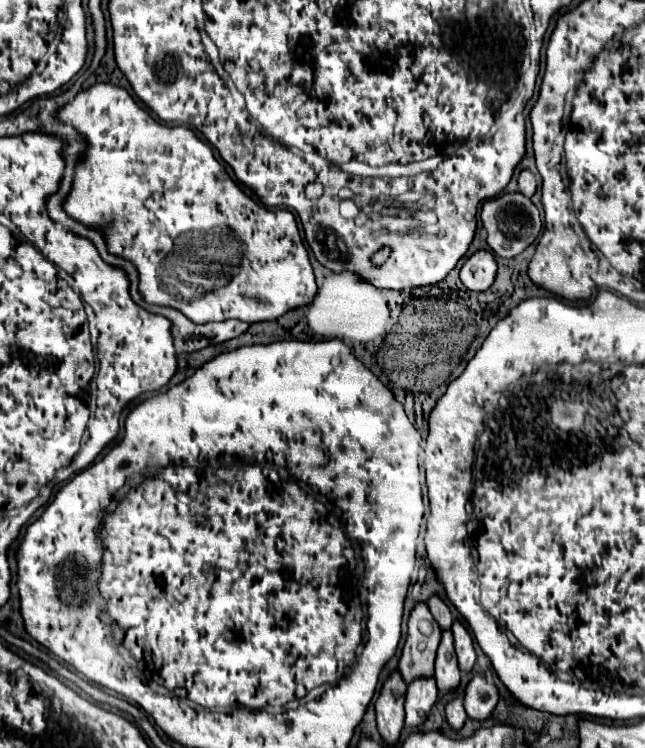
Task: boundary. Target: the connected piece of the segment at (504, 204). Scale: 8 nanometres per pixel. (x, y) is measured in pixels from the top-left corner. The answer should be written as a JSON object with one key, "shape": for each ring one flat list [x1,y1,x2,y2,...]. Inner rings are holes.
{"shape":[[520,192,502,194,502,196,496,196,492,200,486,200,482,204,480,218,482,218,482,226,488,234,486,236,488,248,504,260,510,260,510,258,518,256,520,252,524,252,538,238,538,234,542,230,542,220,540,220,536,206,530,202,530,198,522,196]]}

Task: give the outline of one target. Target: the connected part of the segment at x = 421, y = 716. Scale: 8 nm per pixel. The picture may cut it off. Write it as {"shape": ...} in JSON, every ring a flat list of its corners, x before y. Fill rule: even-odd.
{"shape":[[434,678,428,680,414,680,412,684,408,684,408,692,406,692,406,728,416,728,420,726,428,714,432,704,438,698,438,688]]}

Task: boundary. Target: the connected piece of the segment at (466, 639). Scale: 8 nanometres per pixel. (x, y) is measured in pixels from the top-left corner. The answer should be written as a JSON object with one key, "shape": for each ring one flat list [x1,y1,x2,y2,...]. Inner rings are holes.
{"shape":[[456,620,452,624,452,636,454,636,454,650,456,650,456,658,458,658,458,668,462,674,470,674,472,666,476,662,474,640,460,620]]}

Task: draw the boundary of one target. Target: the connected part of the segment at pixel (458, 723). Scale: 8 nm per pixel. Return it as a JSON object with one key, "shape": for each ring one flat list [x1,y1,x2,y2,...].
{"shape":[[454,698,452,702,446,704,446,722,454,732,458,732,464,726,466,712,464,712,464,706,462,706,462,698]]}

